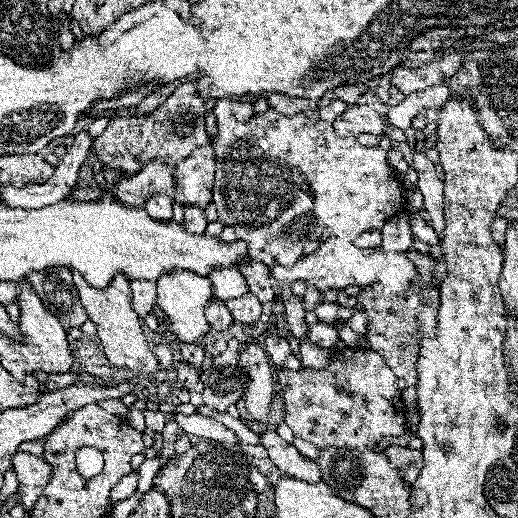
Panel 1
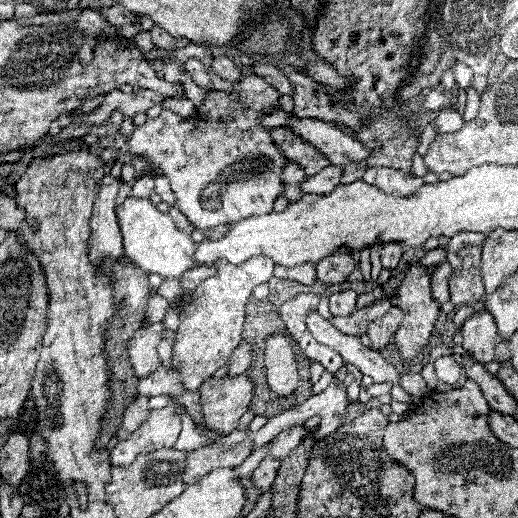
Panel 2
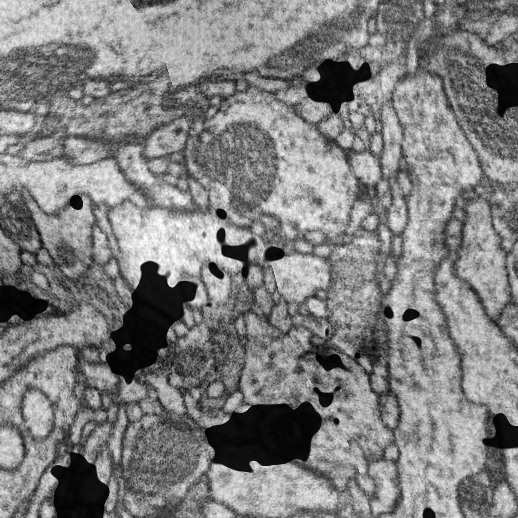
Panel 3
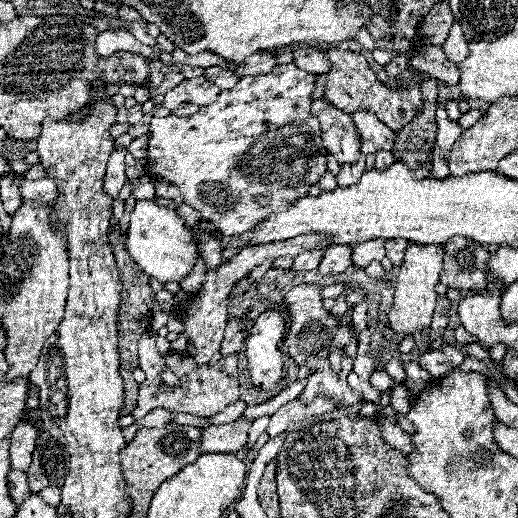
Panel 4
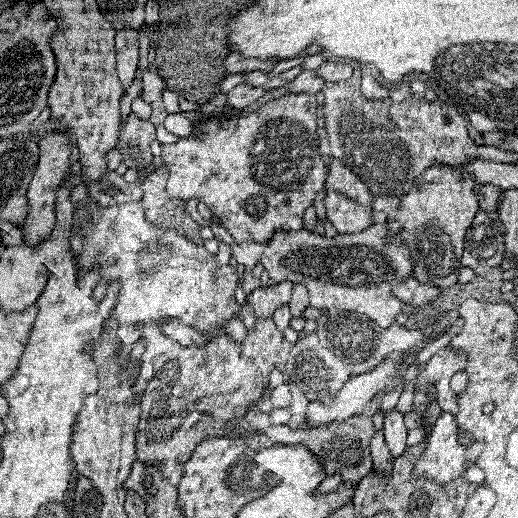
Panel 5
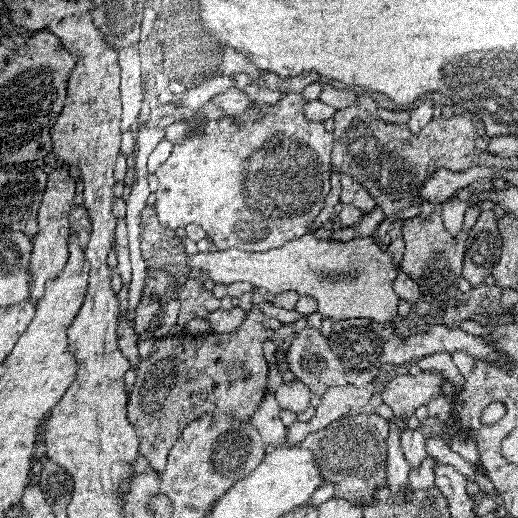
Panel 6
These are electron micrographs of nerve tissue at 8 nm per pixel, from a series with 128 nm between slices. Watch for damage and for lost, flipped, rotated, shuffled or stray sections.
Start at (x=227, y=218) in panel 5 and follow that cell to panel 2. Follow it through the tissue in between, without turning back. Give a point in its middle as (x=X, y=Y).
(x=224, y=166)

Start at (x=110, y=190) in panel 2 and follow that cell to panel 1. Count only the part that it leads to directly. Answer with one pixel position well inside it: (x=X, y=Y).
(x=428, y=185)

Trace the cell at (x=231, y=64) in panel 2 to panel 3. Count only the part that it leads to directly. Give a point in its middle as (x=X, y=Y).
(x=267, y=85)

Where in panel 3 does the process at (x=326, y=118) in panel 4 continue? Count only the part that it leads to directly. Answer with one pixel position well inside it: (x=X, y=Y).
(x=168, y=139)

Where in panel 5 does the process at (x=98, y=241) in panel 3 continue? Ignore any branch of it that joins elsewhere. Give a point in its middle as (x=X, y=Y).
(x=418, y=295)

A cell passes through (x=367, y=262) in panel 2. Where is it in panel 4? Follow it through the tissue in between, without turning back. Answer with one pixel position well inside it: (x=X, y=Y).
(x=376, y=271)

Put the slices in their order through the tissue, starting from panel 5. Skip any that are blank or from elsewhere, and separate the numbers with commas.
5, 6, 3, 1, 4, 2

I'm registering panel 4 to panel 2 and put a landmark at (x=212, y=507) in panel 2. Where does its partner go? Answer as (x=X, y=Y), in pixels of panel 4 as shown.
(x=203, y=483)

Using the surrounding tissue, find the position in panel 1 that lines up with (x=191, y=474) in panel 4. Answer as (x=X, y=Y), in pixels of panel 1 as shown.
(x=352, y=508)

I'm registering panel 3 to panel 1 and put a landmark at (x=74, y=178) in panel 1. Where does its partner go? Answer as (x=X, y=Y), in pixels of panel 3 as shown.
(x=57, y=130)

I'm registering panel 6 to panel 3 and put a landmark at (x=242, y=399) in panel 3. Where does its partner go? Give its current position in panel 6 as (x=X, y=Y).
(x=263, y=405)

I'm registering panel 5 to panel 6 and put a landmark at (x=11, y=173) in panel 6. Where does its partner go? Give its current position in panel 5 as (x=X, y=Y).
(x=0, y=151)

